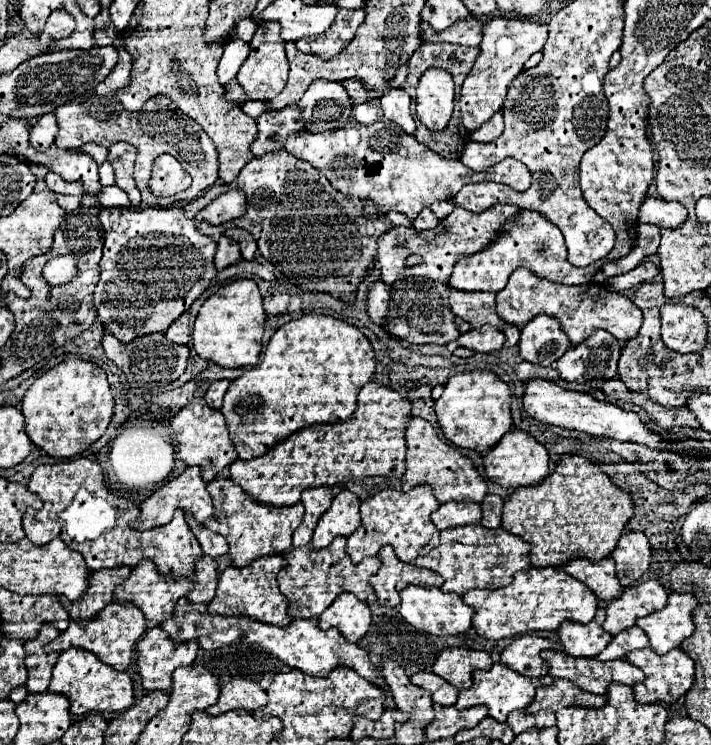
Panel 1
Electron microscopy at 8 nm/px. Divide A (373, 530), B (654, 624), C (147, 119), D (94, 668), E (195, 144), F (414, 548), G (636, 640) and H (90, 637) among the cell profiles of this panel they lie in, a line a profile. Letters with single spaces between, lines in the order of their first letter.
A F
B
C E
D
G
H

